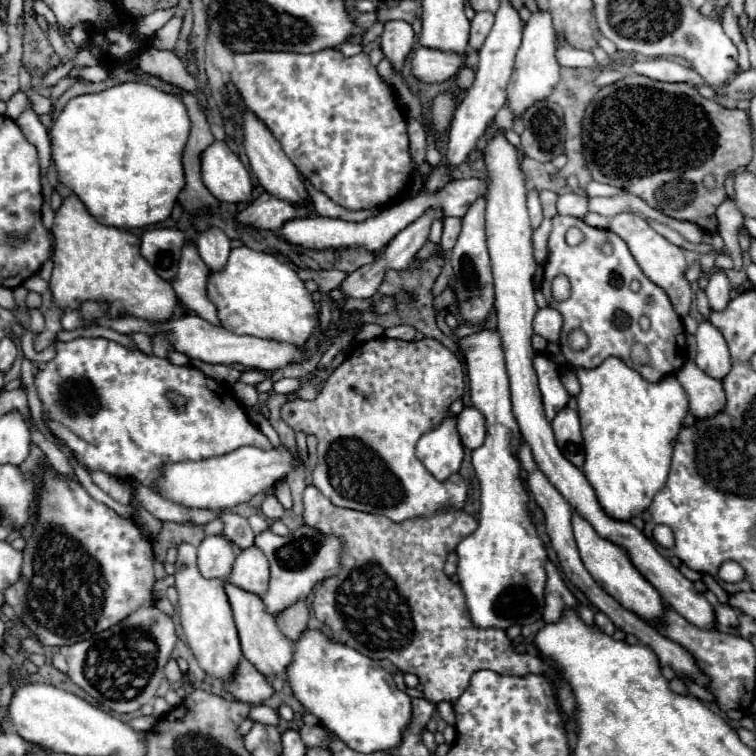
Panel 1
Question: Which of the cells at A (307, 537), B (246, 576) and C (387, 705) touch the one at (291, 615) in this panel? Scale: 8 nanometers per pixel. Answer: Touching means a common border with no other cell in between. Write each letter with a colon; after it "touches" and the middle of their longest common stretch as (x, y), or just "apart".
A: touches (291, 604)
B: apart
C: touches (300, 634)

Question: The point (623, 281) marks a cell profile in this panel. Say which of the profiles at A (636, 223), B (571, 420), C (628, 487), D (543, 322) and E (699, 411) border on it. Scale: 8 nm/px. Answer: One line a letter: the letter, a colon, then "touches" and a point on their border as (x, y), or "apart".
A: touches (645, 274)
B: apart
C: touches (627, 366)
D: touches (562, 320)
E: touches (684, 364)

